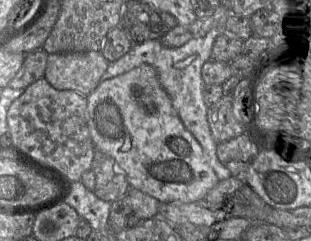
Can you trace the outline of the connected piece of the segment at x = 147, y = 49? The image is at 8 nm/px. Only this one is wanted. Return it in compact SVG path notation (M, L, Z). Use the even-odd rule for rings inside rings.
M212 28L204 36L193 38L179 47L166 47L159 39L134 43L130 50L120 59L110 62L102 79L110 79L121 75L142 64L153 66L158 79L169 95L173 109L181 119L186 129L200 143L205 158L219 180L232 177L231 172L220 162L217 155L218 143L213 139L207 119L208 107L203 99L203 89L206 85L201 76L205 62L211 59L212 47L217 36L223 33L222 28Z

